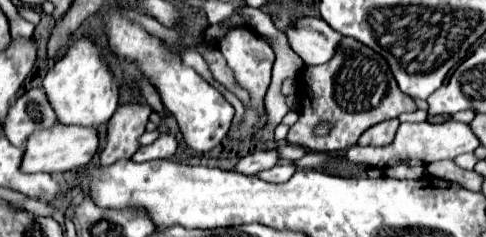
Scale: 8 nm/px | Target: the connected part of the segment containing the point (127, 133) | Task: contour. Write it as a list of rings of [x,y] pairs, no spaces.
[[[126,103],[116,109],[116,115],[108,121],[106,145],[100,153],[102,165],[110,165],[118,159],[130,159],[140,149],[140,135],[150,117],[150,107],[142,103]]]

